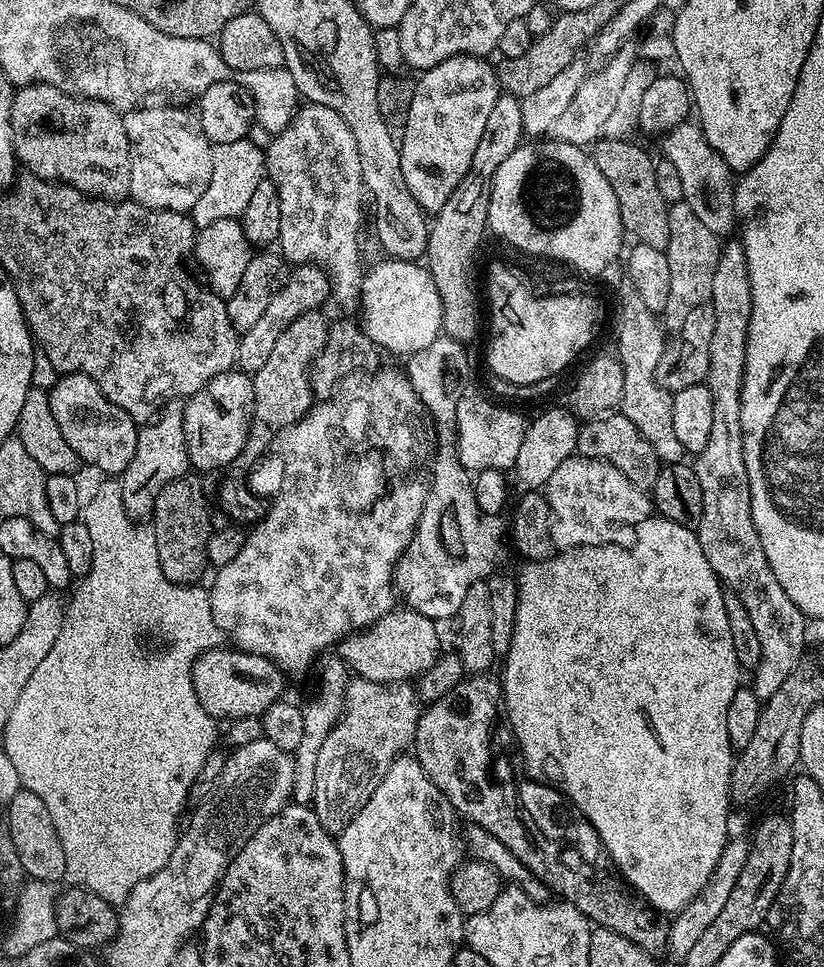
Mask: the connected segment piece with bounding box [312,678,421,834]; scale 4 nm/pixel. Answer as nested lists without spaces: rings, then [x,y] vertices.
[[[359,678],[348,680],[347,705],[340,719],[326,734],[314,769],[312,804],[318,822],[322,822],[326,831],[338,834],[354,819],[360,807],[370,798],[370,794],[374,794],[378,782],[386,774],[388,767],[407,749],[404,748],[407,744],[409,747],[415,741],[416,721],[420,719],[421,709],[416,708],[417,693],[413,689],[411,692],[408,688],[411,687],[379,684]]]

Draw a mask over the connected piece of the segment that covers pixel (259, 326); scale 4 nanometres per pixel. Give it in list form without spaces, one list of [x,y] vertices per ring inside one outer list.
[[[301,264],[293,267],[291,272],[283,281],[282,286],[277,287],[276,291],[272,293],[270,306],[266,306],[262,318],[258,318],[258,322],[254,322],[254,326],[250,326],[250,330],[246,330],[240,336],[240,345],[236,355],[239,371],[254,374],[258,370],[262,370],[262,366],[265,365],[270,350],[274,350],[282,330],[286,330],[286,326],[290,326],[290,322],[294,322],[298,317],[305,316],[307,312],[315,312],[324,306],[320,304],[326,303],[328,296],[330,300],[330,293],[333,291],[334,285],[328,273],[319,264]]]

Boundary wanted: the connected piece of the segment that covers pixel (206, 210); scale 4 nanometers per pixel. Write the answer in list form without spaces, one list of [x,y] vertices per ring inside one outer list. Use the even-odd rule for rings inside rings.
[[[245,138],[238,142],[213,145],[211,161],[214,170],[211,171],[210,184],[190,213],[197,227],[213,224],[221,218],[237,219],[243,215],[246,203],[250,202],[255,187],[264,179],[266,172],[263,149],[250,141]]]

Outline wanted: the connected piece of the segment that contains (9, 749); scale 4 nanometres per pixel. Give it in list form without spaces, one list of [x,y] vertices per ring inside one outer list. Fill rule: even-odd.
[[[108,478],[105,484],[96,488],[92,497],[87,497],[82,508],[82,521],[90,530],[93,542],[93,562],[82,579],[79,581],[80,589],[69,599],[64,613],[64,624],[61,633],[54,641],[53,649],[46,658],[39,663],[37,670],[31,675],[22,690],[18,704],[13,713],[7,716],[4,728],[2,746],[6,754],[14,762],[14,770],[18,770],[21,785],[27,791],[38,794],[42,802],[46,802],[46,810],[50,810],[50,818],[54,818],[54,826],[62,838],[62,850],[66,850],[66,866],[68,867],[67,879],[73,885],[85,888],[87,892],[98,894],[106,902],[114,906],[123,905],[124,900],[146,878],[150,878],[170,858],[176,849],[178,833],[182,828],[180,815],[184,812],[184,803],[189,803],[189,792],[194,786],[202,770],[206,758],[217,747],[216,726],[217,721],[203,709],[195,693],[192,681],[192,668],[196,659],[206,651],[221,647],[222,633],[214,622],[212,613],[212,598],[209,589],[194,584],[175,584],[162,574],[162,566],[158,562],[158,546],[156,534],[151,527],[141,526],[129,516],[126,506],[122,502],[122,490],[115,479]],[[140,636],[160,636],[164,646],[160,649],[147,648]]]

